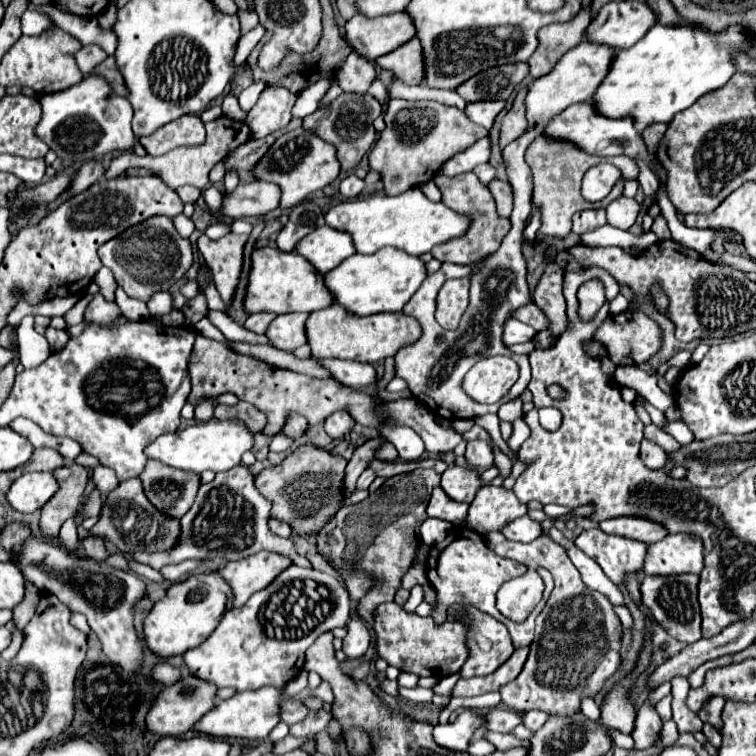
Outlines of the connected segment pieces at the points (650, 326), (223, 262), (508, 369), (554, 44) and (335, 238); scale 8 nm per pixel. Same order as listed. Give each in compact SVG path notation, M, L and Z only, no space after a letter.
M641 311L623 312L623 314L609 314L607 320L601 324L601 328L595 334L595 340L603 342L607 346L609 358L617 364L617 366L637 366L647 362L653 354L657 354L661 350L661 340L663 340L663 330L661 326Z
M229 232L219 240L209 240L205 234L197 240L199 252L207 262L207 266L211 268L217 292L221 294L225 304L229 304L235 292L235 286L239 282L245 242L247 242L247 236L239 236L233 232Z
M491 356L477 362L465 376L463 388L477 402L493 404L503 398L519 378L519 366L509 356Z
M591 4L583 8L575 20L567 24L549 24L539 32L539 46L529 58L531 76L539 78L553 70L557 60L583 40L583 32L591 24Z
M323 226L307 234L307 238L299 242L295 252L303 256L305 260L309 260L317 272L325 274L333 270L335 266L339 266L347 256L351 256L355 248L353 248L349 234Z

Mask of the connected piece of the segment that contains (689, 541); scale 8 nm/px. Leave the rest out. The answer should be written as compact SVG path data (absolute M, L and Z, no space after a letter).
M671 534L647 546L643 574L675 576L703 570L703 544L693 534Z

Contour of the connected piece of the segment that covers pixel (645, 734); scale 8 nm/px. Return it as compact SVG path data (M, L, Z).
M643 704L637 712L637 720L635 720L635 728L631 732L631 738L635 742L635 750L645 750L649 746L653 746L655 734L661 728L661 718L657 716L655 708L649 704Z

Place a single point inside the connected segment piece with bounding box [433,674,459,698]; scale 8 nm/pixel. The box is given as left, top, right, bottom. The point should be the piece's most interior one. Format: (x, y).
(445, 688)

